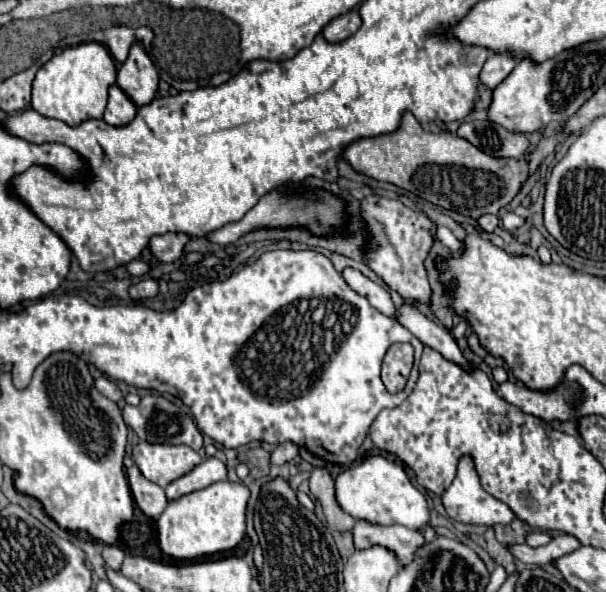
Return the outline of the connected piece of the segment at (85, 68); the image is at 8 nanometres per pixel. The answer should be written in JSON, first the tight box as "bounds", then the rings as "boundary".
{"bounds":[31,42,115,126],"boundary":[[[85,42],[69,46],[37,70],[33,80],[31,106],[41,116],[63,120],[69,126],[77,126],[89,118],[101,118],[107,106],[107,88],[115,84],[115,76],[115,62],[103,44]]]}

